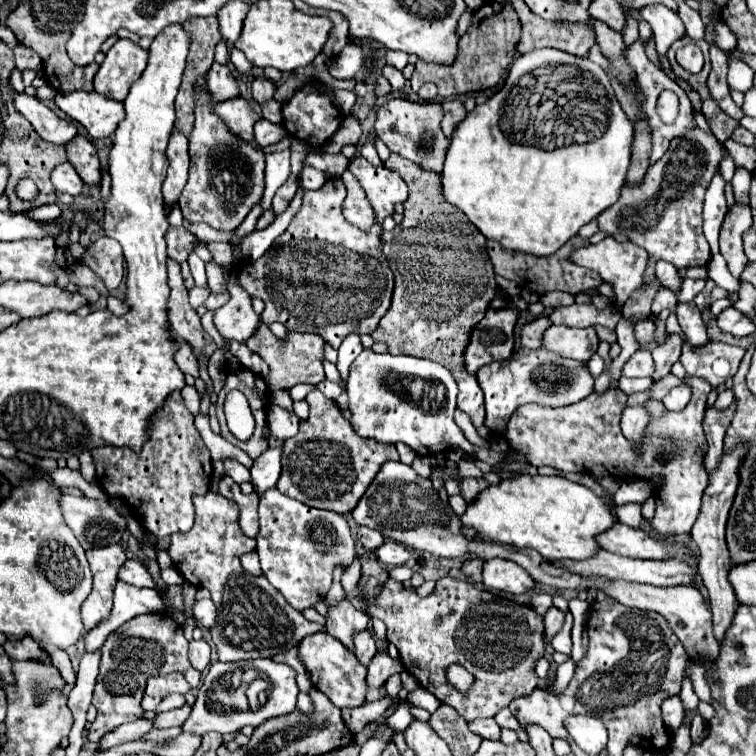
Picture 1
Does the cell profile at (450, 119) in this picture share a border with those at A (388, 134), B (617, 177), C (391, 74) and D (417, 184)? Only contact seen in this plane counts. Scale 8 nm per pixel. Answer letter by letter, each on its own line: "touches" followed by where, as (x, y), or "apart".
A: touches (441, 122)
B: touches (459, 123)
C: apart
D: apart

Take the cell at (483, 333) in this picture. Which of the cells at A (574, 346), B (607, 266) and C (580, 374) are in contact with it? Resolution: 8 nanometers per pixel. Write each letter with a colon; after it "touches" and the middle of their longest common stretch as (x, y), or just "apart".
A: apart
B: apart
C: touches (494, 362)

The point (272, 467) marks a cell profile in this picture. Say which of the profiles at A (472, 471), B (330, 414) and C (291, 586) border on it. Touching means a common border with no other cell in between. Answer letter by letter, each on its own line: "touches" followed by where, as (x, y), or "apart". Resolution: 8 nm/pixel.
A: apart
B: touches (281, 466)
C: touches (267, 489)

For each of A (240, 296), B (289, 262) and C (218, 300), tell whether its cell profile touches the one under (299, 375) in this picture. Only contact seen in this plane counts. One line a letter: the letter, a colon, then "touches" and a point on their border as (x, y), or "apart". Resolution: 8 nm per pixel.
A: touches (255, 332)
B: touches (310, 332)
C: apart

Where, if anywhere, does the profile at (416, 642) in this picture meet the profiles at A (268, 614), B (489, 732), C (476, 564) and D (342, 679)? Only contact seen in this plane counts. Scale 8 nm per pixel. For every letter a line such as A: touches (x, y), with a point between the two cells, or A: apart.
A: apart
B: touches (479, 718)
C: touches (472, 583)
D: apart

